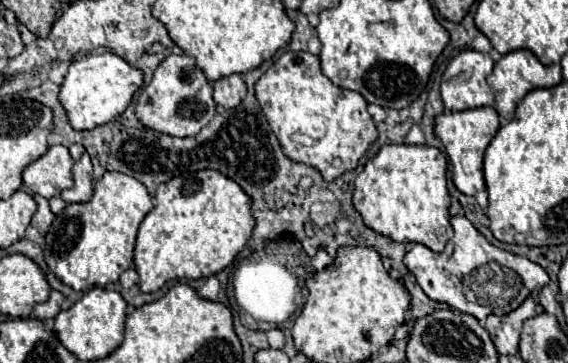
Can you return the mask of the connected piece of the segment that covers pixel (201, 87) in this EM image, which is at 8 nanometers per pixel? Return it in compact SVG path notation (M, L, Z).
M171 53L155 69L151 83L143 87L135 115L147 129L171 137L191 137L197 135L215 117L215 103L211 93L213 85L205 79L201 69L197 69L195 59Z

